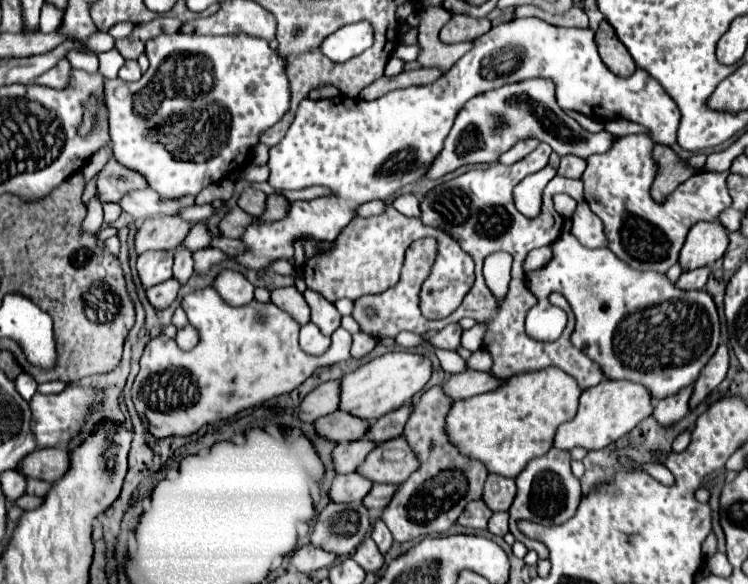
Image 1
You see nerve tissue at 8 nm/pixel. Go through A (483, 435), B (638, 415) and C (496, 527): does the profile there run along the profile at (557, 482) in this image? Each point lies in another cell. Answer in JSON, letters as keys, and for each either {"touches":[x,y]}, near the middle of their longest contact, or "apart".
{"A":{"touches":[531,460]},"B":{"touches":[560,449]},"C":{"touches":[508,520]}}

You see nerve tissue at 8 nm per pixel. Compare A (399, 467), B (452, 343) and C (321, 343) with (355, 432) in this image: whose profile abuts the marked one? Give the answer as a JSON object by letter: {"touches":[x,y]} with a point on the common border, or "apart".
{"A":"apart","B":"apart","C":"apart"}

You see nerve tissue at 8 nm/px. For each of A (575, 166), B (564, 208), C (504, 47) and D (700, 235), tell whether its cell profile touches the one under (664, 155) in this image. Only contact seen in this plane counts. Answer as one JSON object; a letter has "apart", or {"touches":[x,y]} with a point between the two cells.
{"A":"apart","B":"apart","C":{"touches":[663,145]},"D":"apart"}

